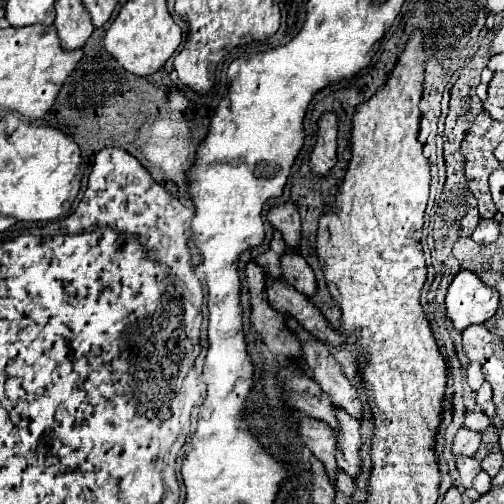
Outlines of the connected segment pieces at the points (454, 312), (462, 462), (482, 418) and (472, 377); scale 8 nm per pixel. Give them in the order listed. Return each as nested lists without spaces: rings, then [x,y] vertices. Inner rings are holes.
[[[461,270],[447,292],[447,316],[461,332],[467,326],[483,324],[499,308],[499,292],[487,288],[471,270]]]
[[[457,456],[457,468],[461,474],[461,482],[465,488],[473,486],[473,478],[481,472],[481,462],[467,456]]]
[[[467,412],[467,416],[465,416],[465,426],[469,426],[475,432],[483,432],[491,424],[493,424],[491,418],[487,418],[483,412]]]
[[[471,362],[471,364],[469,364],[469,368],[467,368],[467,382],[469,382],[469,386],[471,386],[473,390],[477,390],[477,388],[485,382],[479,362]]]

